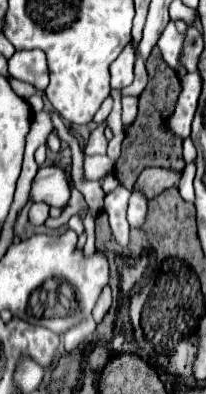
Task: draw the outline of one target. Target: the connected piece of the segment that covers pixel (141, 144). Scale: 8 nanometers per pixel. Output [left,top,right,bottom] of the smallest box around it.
[114,47,184,190]

